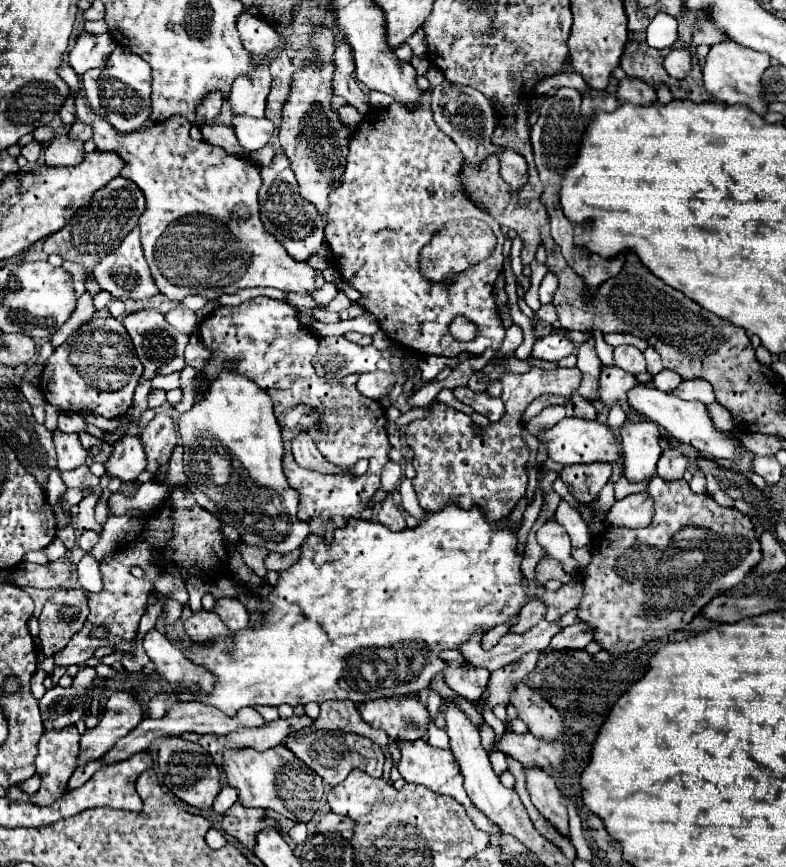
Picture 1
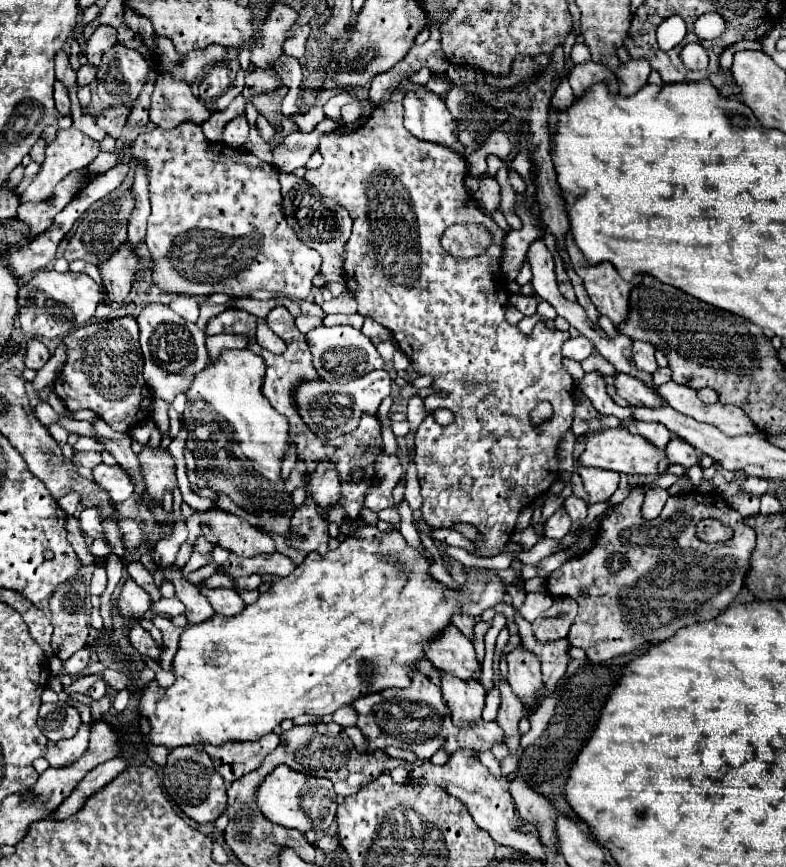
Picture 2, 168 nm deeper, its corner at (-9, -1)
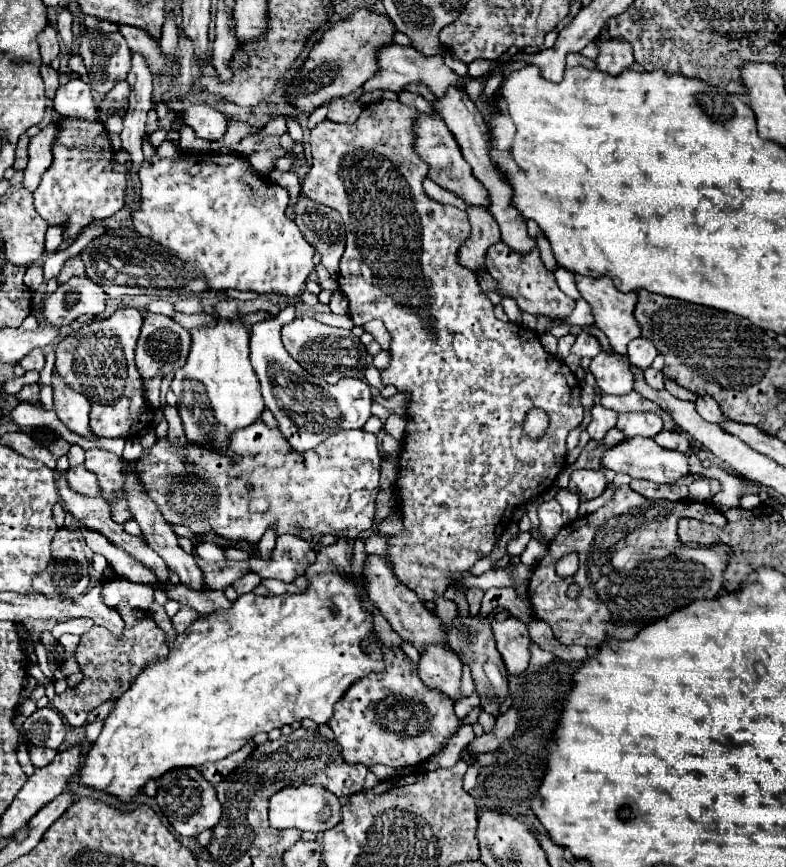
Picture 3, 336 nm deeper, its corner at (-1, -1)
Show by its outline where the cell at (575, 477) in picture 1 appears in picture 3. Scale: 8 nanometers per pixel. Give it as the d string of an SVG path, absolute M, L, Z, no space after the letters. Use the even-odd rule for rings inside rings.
M575 470L569 480L569 490L577 492L583 502L589 502L603 494L607 478L601 470Z

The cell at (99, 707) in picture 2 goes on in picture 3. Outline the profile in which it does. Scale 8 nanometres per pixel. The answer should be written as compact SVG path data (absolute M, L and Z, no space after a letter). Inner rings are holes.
M119 604L117 610L125 620L125 636L115 638L97 624L87 634L83 634L75 658L79 664L83 662L81 672L85 674L85 678L75 689L67 689L53 698L53 706L65 716L71 726L83 726L95 706L111 698L119 698L127 690L127 686L131 686L135 676L141 674L147 662L159 660L169 652L169 646L165 644L165 632L153 622L149 612L135 610L129 604Z

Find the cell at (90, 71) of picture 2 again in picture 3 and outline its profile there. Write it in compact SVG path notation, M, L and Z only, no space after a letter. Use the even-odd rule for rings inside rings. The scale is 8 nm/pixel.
M73 78L65 86L59 86L53 100L53 108L67 118L83 118L89 122L99 120L91 88L81 78Z

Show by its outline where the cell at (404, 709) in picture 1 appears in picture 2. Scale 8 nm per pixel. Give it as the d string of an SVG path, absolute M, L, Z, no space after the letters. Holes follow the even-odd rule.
M411 672L411 686L407 688L387 688L383 692L367 694L353 702L357 712L357 728L367 738L367 754L375 750L387 750L389 746L409 750L419 760L429 760L437 750L445 750L451 756L459 748L471 748L475 752L491 750L491 746L503 736L503 730L497 722L479 722L471 730L459 730L453 724L451 714L441 698L439 686L435 686L425 674Z

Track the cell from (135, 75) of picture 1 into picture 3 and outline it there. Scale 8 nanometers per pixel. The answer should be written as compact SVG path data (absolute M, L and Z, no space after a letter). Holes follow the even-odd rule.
M85 30L79 54L83 56L91 88L101 96L123 82L131 70L131 50L121 34Z

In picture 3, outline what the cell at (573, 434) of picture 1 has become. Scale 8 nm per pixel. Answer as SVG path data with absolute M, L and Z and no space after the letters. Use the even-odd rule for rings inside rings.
M627 438L603 452L601 468L613 470L613 472L623 472L623 474L629 474L631 478L651 480L655 484L669 484L687 474L689 458L675 450L665 450L665 448L657 446L651 438Z

